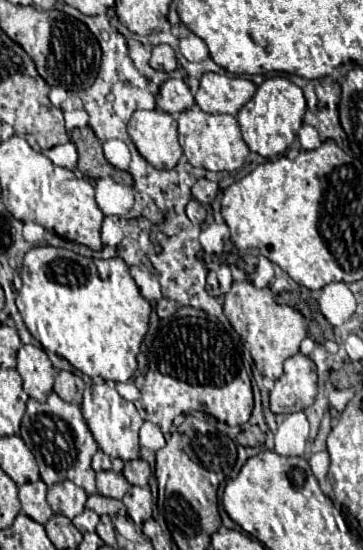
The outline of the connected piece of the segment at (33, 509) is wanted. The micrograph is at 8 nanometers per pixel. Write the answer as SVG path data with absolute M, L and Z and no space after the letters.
M42 480L20 486L20 502L22 502L24 514L28 514L32 520L40 524L46 524L52 516L52 508L46 502L46 492L48 492L48 486Z

